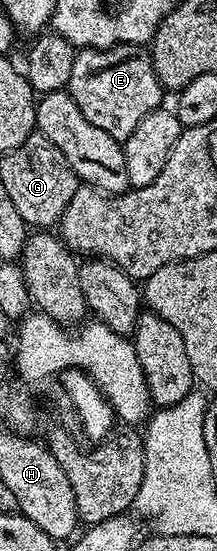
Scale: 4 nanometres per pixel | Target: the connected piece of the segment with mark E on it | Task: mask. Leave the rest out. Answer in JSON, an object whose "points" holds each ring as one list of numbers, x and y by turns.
{"points":[[116,44,113,48,80,49,75,58,75,67,71,70,67,91,75,106,83,110,83,118,87,118,91,126,99,126,99,130,107,130,111,138,122,142,129,137,131,130,135,130,135,126,139,126,139,122,143,122,143,118,147,118,147,114,151,114,151,110,162,107,163,104,161,100,163,89,156,76,150,49,140,44]]}

